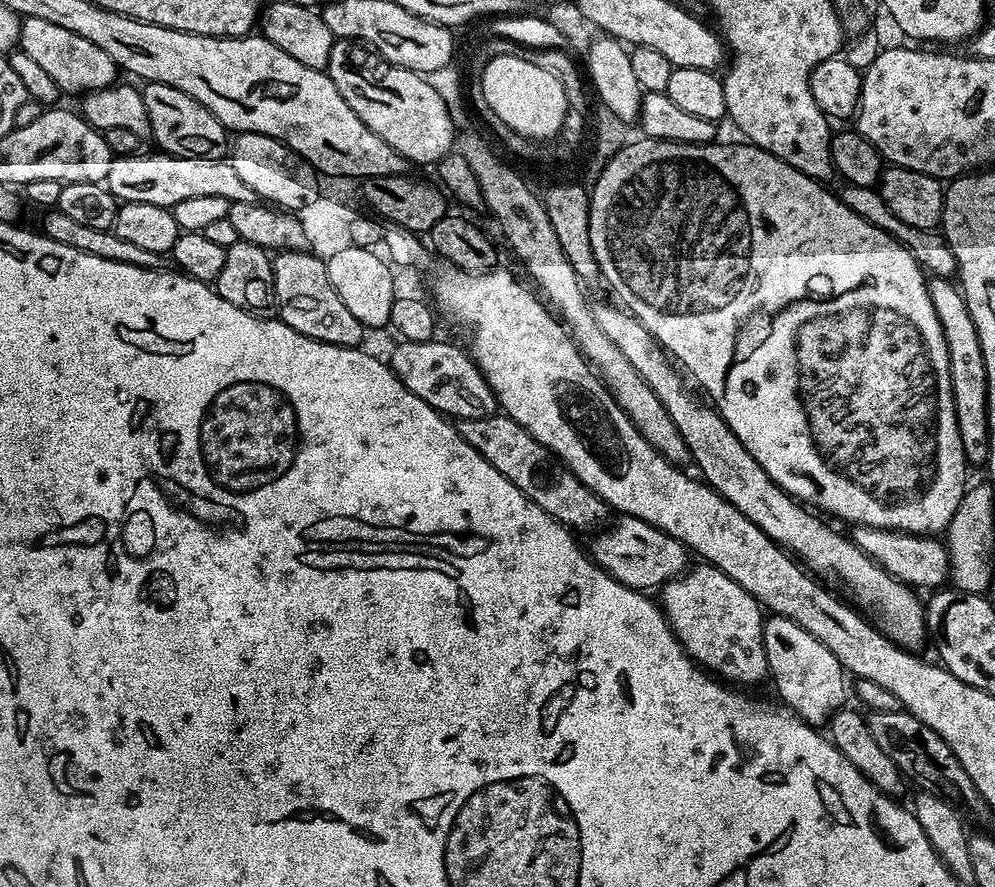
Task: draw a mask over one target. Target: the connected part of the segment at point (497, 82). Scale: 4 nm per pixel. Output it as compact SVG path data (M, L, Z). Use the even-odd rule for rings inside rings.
M506 56L494 57L479 71L486 102L511 130L535 142L548 142L559 137L563 119L570 109L562 82L554 74L525 59Z

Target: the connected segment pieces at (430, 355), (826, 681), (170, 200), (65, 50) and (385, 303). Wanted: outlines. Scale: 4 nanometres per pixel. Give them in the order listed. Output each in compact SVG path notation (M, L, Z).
M433 338L426 342L410 342L400 340L392 352L390 367L394 375L410 390L410 394L418 394L422 402L445 418L456 420L473 420L497 415L498 405L494 390L486 382L480 367L467 351L464 352L456 344L447 344L441 338Z
M769 615L763 621L763 630L767 675L776 683L776 692L781 696L779 699L806 723L827 725L831 717L846 704L846 673L838 658L834 658L834 654L830 654L830 650L826 650L826 646L822 646L814 634L802 630L802 626L798 626L798 622L790 622L790 618Z
M159 150L153 156L137 154L135 156L115 157L110 166L110 174L106 187L120 202L146 202L146 206L162 206L173 208L178 202L186 202L186 198L203 198L215 194L218 198L226 198L229 202L257 203L258 198L242 178L238 178L238 170L227 159L211 160L210 158L182 158L170 156Z
M27 18L20 26L19 51L34 58L50 78L60 87L61 93L77 92L83 94L93 92L99 88L109 88L117 83L118 69L114 58L106 54L106 50L101 50L94 46L94 42L89 42L87 38L82 38L72 31L57 26L55 22L45 22L42 18Z
M350 247L326 263L330 274L330 286L338 290L338 298L342 298L346 310L350 310L350 314L354 314L354 318L358 318L358 322L363 324L365 329L385 327L398 295L389 261L379 251L371 248Z

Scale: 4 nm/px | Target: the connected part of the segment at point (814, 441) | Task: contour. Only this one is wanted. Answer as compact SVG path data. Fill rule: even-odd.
M640 138L640 141L629 142L625 144L624 149L602 170L602 174L594 181L590 188L588 205L590 206L590 246L596 259L596 264L600 267L600 276L602 280L612 287L612 292L617 296L615 299L632 315L650 330L652 337L659 342L665 352L671 354L681 365L688 367L687 375L697 380L702 387L708 391L707 399L711 401L720 417L734 430L738 442L754 454L758 466L770 474L770 478L782 489L788 493L794 500L800 501L805 506L811 506L821 513L829 512L832 516L837 516L840 520L849 520L849 525L863 526L866 528L885 528L891 532L912 532L916 536L930 536L940 534L945 531L946 525L950 522L952 511L958 510L959 498L956 497L956 439L958 439L958 430L956 424L948 424L948 395L952 393L950 386L950 358L948 351L944 348L944 335L942 326L938 322L938 316L934 314L934 304L930 302L928 293L928 280L926 273L920 264L890 234L870 226L858 214L854 214L846 205L840 201L839 195L827 192L823 183L811 180L806 174L794 170L786 162L782 162L777 156L771 156L769 152L762 151L747 142L740 144L720 144L713 142L710 144L679 144L669 140L650 140Z

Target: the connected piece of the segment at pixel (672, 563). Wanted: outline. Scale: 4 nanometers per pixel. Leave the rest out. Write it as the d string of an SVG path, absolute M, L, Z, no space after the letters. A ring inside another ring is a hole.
M621 515L619 519L613 528L597 531L593 535L597 536L586 544L594 563L618 582L637 590L656 590L689 567L690 553L679 540L633 516Z

